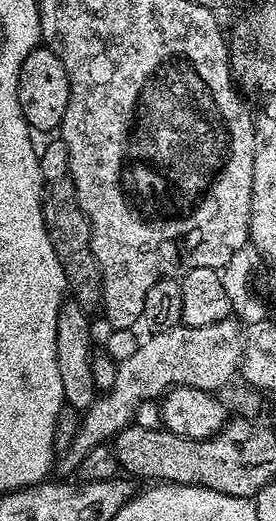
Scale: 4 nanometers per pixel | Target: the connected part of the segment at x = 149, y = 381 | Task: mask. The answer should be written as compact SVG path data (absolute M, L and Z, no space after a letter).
M230 317L217 324L204 326L180 324L168 330L154 331L147 336L151 338L144 337L133 356L118 363L117 380L114 381L113 388L96 397L94 404L82 413L73 444L69 444L69 448L62 451L58 459L57 470L59 468L63 473L60 475L74 475L81 460L85 460L85 452L89 452L89 448L110 443L115 435L132 425L136 410L143 401L162 399L173 386L219 392L234 374L236 377L240 373L243 365L245 330L235 321L234 317Z

